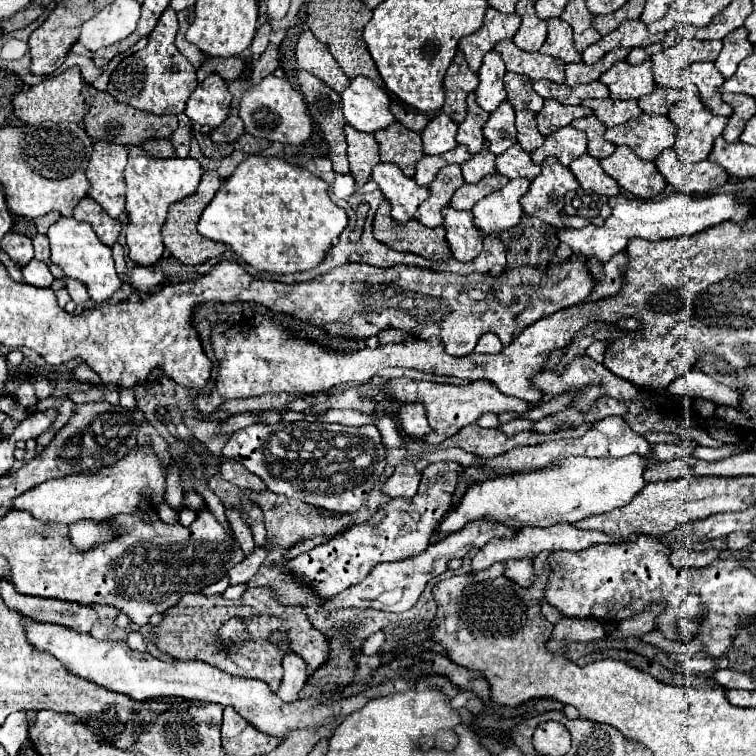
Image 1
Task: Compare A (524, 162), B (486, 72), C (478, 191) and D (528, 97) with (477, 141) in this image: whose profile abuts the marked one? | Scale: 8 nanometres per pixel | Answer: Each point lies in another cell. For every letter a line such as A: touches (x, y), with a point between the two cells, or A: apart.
A: apart
B: touches (478, 105)
C: apart
D: apart

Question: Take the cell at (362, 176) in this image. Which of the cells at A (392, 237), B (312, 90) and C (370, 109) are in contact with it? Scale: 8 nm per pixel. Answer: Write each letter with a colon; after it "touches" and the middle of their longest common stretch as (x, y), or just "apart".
A: apart
B: touches (346, 148)
C: touches (359, 130)

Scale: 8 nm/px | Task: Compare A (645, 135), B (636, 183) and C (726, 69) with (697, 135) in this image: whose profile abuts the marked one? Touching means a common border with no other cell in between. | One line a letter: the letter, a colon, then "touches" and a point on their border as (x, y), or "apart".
A: touches (670, 120)
B: apart
C: apart

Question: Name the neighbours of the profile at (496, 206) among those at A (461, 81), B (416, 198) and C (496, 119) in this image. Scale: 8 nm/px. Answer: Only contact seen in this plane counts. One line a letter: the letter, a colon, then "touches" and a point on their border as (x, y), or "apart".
A: apart
B: apart
C: apart

